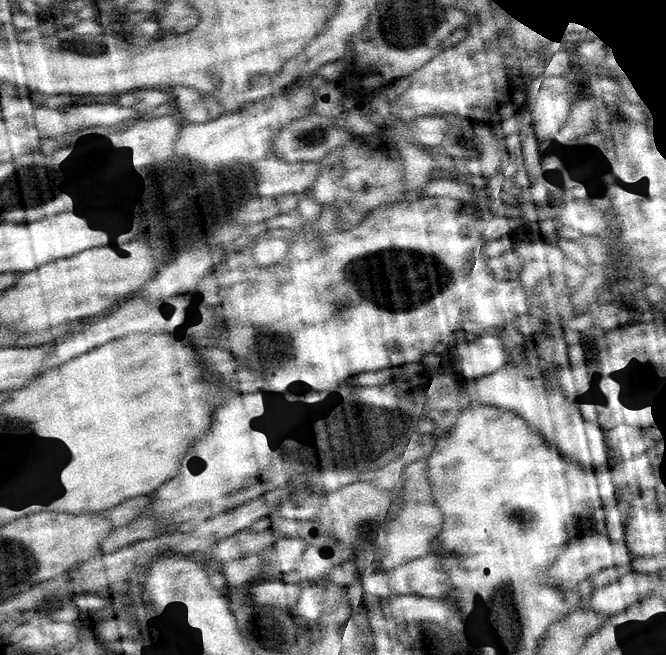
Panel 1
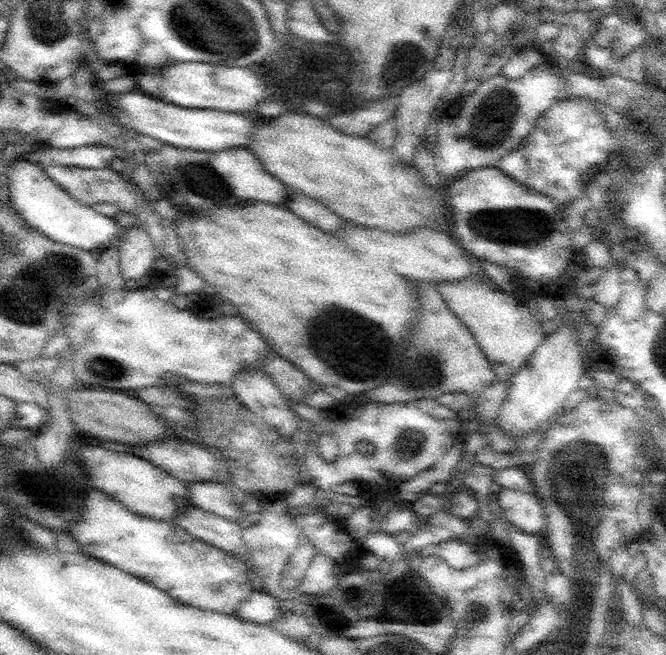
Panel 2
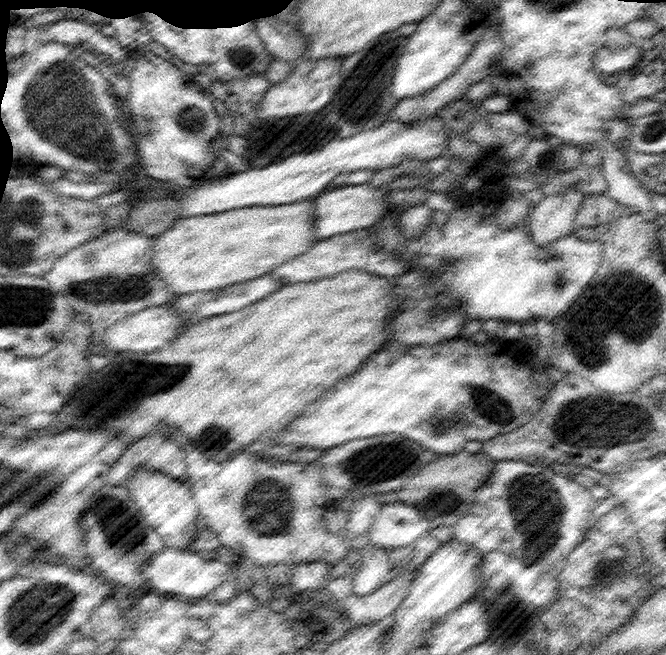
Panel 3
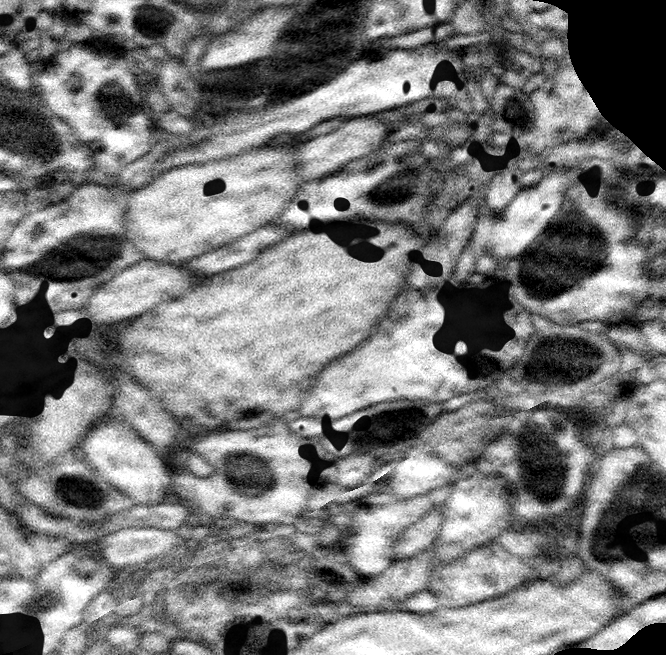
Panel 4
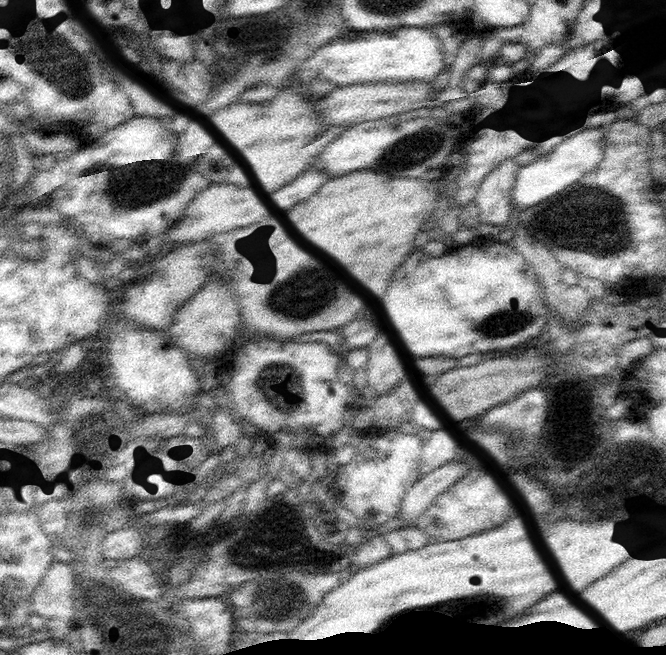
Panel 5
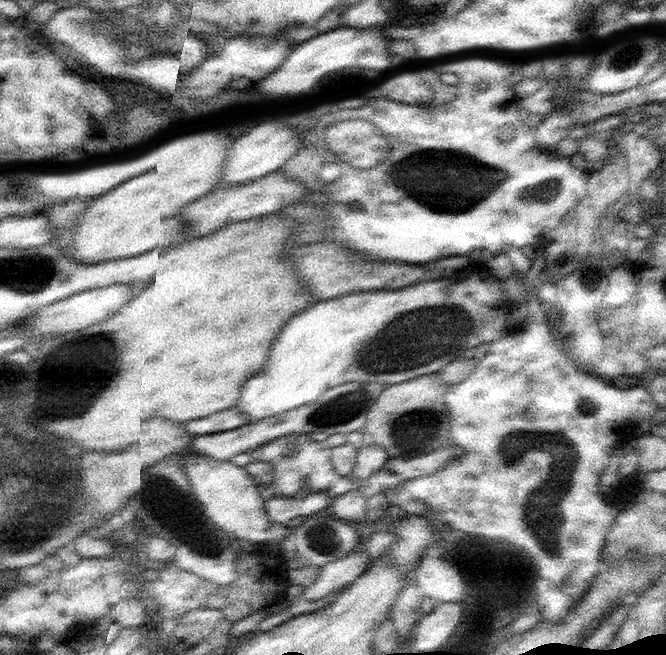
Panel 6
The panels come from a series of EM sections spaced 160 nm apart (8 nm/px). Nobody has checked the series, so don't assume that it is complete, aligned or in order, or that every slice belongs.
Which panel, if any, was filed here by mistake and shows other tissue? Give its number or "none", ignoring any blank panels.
none

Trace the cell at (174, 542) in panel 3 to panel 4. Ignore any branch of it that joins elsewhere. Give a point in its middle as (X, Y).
(117, 452)

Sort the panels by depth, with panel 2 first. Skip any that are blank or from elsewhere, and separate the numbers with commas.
2, 5, 4, 3, 6, 1

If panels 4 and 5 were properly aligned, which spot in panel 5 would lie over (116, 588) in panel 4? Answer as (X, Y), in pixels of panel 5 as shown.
(146, 523)

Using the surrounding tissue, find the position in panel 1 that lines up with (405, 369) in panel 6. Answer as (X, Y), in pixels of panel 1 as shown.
(363, 464)

